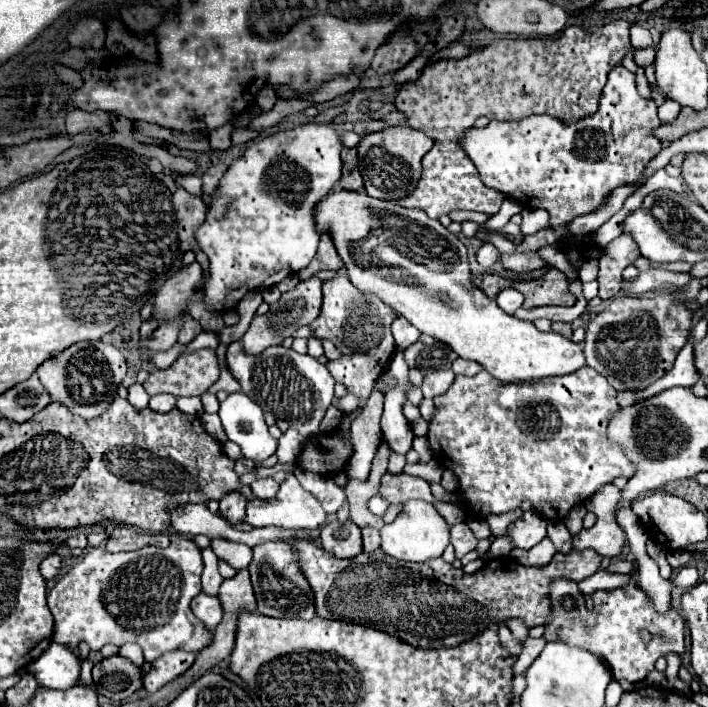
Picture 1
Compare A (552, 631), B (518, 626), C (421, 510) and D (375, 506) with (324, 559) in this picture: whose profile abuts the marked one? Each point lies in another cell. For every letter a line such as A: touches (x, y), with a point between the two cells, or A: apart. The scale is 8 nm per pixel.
A: touches (549, 595)
B: touches (520, 619)
C: touches (406, 560)
D: apart

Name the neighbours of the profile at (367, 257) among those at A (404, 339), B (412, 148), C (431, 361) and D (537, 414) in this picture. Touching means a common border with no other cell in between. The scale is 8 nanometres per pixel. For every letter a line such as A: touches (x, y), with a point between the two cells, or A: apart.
A: touches (410, 322)
B: touches (378, 198)
C: touches (441, 341)
D: touches (530, 380)

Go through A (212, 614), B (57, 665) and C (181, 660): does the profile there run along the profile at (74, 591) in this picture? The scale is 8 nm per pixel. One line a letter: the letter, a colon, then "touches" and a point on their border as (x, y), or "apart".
A: touches (196, 615)
B: touches (62, 644)
C: touches (175, 649)

